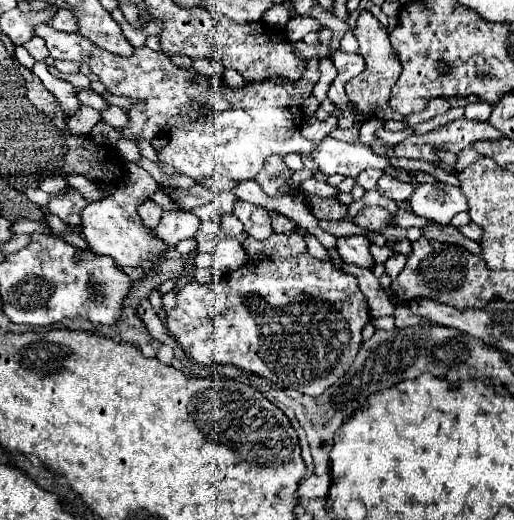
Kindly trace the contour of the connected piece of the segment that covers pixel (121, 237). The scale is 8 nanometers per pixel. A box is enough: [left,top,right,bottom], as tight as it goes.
[81,163,171,266]

